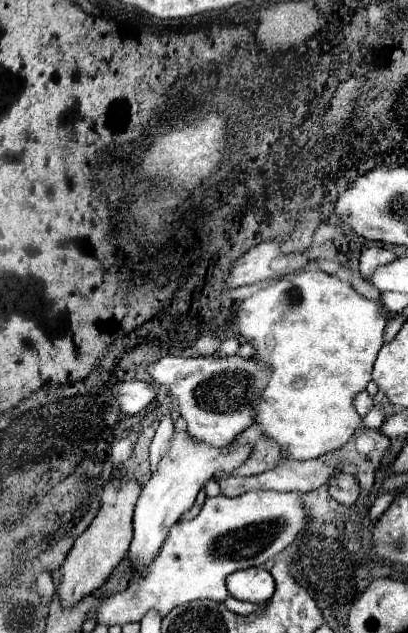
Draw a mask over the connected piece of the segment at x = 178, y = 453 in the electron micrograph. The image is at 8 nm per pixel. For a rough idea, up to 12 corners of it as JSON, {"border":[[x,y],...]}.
{"border":[[173,431],[143,487],[125,559],[141,573],[169,527],[251,445],[195,443]]}

